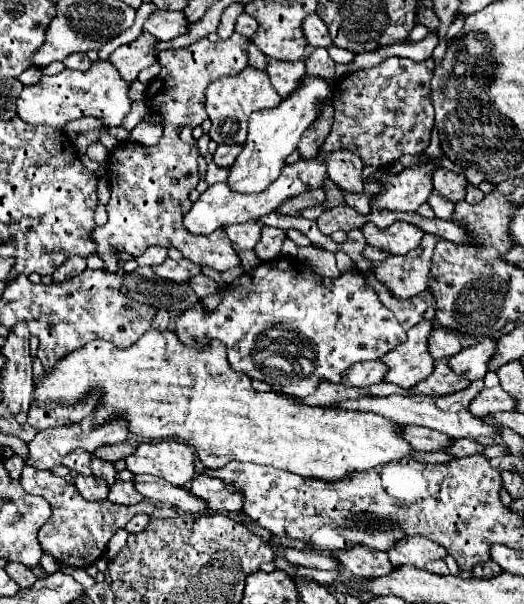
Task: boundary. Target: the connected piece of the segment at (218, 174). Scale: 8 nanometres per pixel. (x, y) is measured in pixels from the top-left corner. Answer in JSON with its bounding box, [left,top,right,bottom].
[205,162,229,186]

